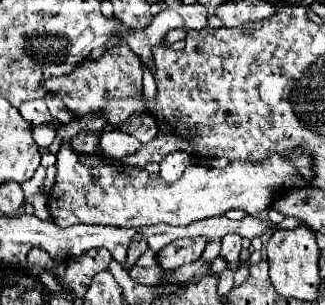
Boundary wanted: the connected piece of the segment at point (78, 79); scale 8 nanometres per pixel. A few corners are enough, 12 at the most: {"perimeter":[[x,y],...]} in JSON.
{"perimeter":[[127,44],[69,76],[45,80],[75,116],[103,114],[105,96],[141,98]]}

